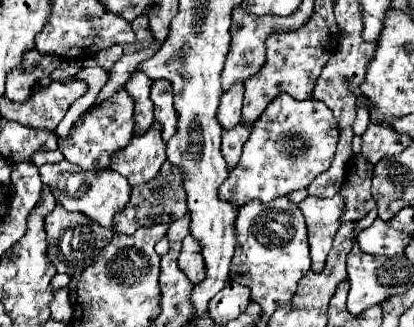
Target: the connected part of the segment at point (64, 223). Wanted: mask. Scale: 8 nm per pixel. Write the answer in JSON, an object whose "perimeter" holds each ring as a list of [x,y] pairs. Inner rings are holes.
{"perimeter":[[[56,204],[56,208],[44,218],[44,230],[48,234],[48,258],[56,266],[58,272],[72,276],[76,270],[88,268],[100,250],[112,240],[114,232],[110,228],[104,228],[90,220],[82,212],[68,212],[62,204]]]}

